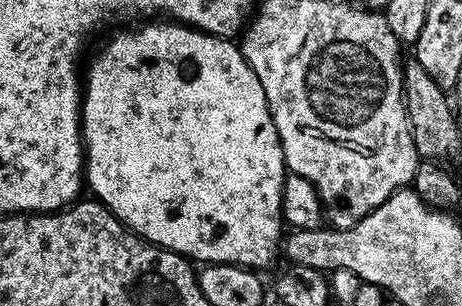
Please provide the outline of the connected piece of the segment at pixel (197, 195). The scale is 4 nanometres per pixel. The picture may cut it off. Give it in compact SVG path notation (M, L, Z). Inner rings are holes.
M144 22L141 24L144 25L142 25L141 28L134 29L133 32L118 33L89 64L86 64L86 75L82 80L80 131L84 141L84 171L86 173L87 187L89 189L92 187L91 195L99 200L101 204L106 205L119 220L123 220L137 236L143 236L145 240L156 244L159 248L168 248L171 252L176 252L179 256L186 256L193 262L203 262L204 264L237 264L243 268L264 270L264 267L266 267L275 256L279 257L282 252L282 237L286 232L284 215L282 214L282 190L284 189L286 169L284 167L282 146L278 138L278 130L272 121L272 115L268 109L268 103L266 102L266 94L262 90L262 82L258 82L258 74L254 74L254 70L250 70L250 66L245 62L239 47L237 47L231 39L222 36L210 36L207 32L199 32L196 28L190 28L187 24L181 24L179 22Z

